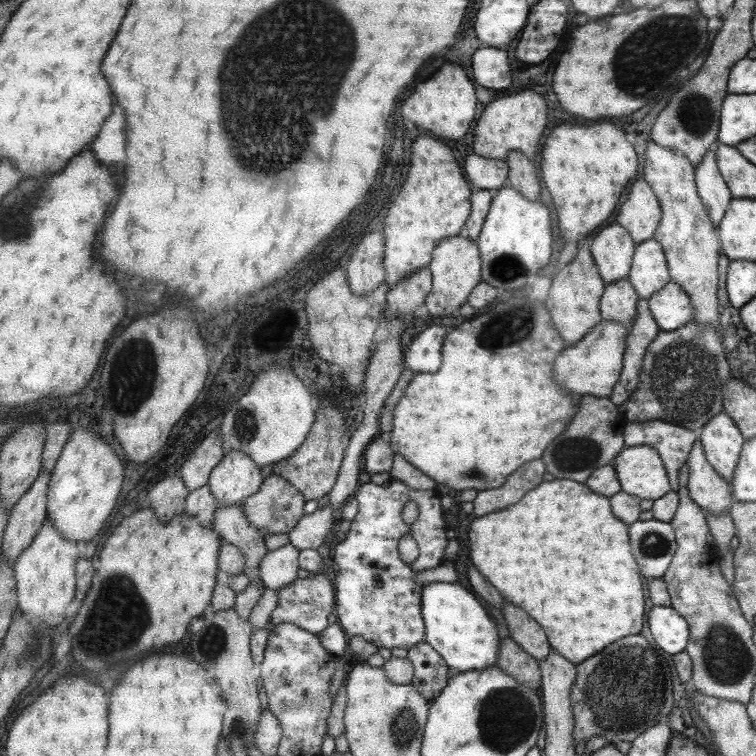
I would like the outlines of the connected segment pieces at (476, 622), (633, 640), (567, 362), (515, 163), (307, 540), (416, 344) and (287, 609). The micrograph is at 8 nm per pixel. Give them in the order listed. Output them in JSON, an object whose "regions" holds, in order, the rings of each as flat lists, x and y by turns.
{"regions":[[[448,582,424,585,421,592,421,614,425,621,425,641,442,655,453,673,496,666,501,640,492,618,472,592]],[[644,634,622,638,614,642,614,646,606,646,602,654,594,654,586,662,576,664,577,680,572,688,573,717,575,722,574,742,585,745,595,736,605,738,608,744,617,742,633,742,646,730,660,724,660,718,672,712,674,699,672,698,672,678,670,668,664,660,654,652,650,642]],[[602,319,589,333,575,345,566,347,555,361,555,379,558,384,578,394,593,394,597,397,610,396,624,372,626,341,634,321,625,323]],[[513,151,508,153,506,161,509,166,508,186,518,189,530,199,539,198,540,180,530,158,523,152]],[[328,502,324,508,311,514,305,514,297,525,288,533,289,543,298,550,320,549,337,524,335,524,335,508]],[[430,325,414,338,404,356,408,368,418,373,438,372,443,363,444,335,446,327]],[[322,573,308,578,296,578,288,586,277,591,279,603,271,616,271,626,280,623,294,623,314,634,321,633,328,627,328,616,334,610,334,588,330,580]]]}

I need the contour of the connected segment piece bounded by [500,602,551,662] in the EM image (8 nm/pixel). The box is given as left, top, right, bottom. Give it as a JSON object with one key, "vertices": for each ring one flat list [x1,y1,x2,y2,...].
{"vertices":[[504,602,502,614,508,624,509,636,514,639,527,653,530,653,538,662,548,657,550,646,546,640,544,630,530,618,524,610,516,608,510,602]]}

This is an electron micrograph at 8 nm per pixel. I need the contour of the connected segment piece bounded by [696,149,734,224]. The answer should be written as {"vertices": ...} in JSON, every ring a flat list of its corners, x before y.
{"vertices":[[714,149,706,153,702,162,696,167,696,181,699,194,709,211,710,218,714,223,719,224,725,217,725,213,728,212,734,198,719,169]]}

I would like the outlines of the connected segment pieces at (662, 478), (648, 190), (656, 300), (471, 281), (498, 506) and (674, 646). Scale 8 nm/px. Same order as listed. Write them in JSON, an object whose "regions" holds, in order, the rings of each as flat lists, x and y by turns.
{"regions":[[[654,447,623,448,615,458,622,491,644,500,658,500,673,490,662,454]],[[641,178,633,184,630,196,620,207,617,221,641,243,657,233,662,217,658,194,649,182]],[[673,281,654,294,648,302,650,313,660,330,681,329,681,326,688,325,695,316,689,294]],[[460,234,453,237,443,238,434,252,433,260,430,261,429,270,433,274,433,290,426,298,427,311,435,316,448,316,460,309,469,301,474,286,481,282,481,261,480,251,477,243,464,238]],[[542,460,526,462,526,466,522,466,522,470,518,470,518,474,514,474,514,478,510,478,510,482,506,482,506,486,500,486,496,490,484,490,478,494,478,498,473,502,474,516,484,516,484,514,490,514,496,510,504,510,506,506,520,502,520,498,528,490,534,490,542,482,544,472,546,470,544,470]],[[652,605,648,630,659,648,673,655,684,652,689,646,688,636,692,634,688,632,688,623,674,607]]]}

